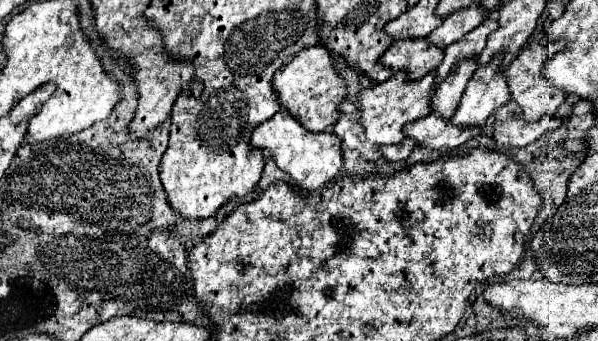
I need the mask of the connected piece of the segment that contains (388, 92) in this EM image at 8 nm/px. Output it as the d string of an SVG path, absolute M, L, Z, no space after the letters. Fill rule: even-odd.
M396 72L390 80L376 84L368 90L360 92L360 114L362 126L366 128L366 138L372 144L400 144L402 142L402 128L422 116L430 114L430 96L436 92L436 72L426 74L422 80L414 80L414 84L406 84L406 76Z

